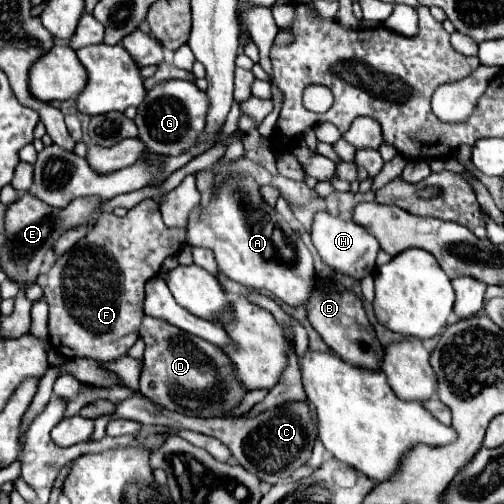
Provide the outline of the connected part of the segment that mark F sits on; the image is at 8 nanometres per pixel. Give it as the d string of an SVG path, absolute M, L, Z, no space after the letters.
M142 200L138 206L128 210L124 218L102 212L96 226L74 244L66 254L62 254L48 274L38 278L38 284L44 290L44 298L50 306L50 342L52 348L64 358L92 358L96 362L110 362L126 356L126 352L138 340L138 328L142 322L142 300L144 286L154 278L162 262L180 252L186 244L184 228L168 228L162 222L160 208L154 200Z

